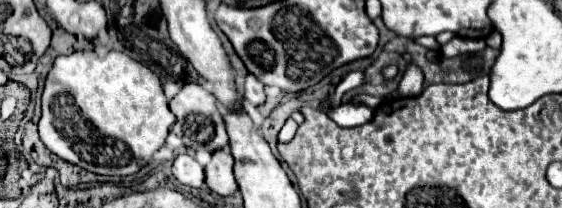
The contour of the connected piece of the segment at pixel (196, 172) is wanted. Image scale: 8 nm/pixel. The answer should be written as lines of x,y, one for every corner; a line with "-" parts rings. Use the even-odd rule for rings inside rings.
178,156
172,172
174,172
176,180
186,186
200,188
204,184
204,168
192,156

